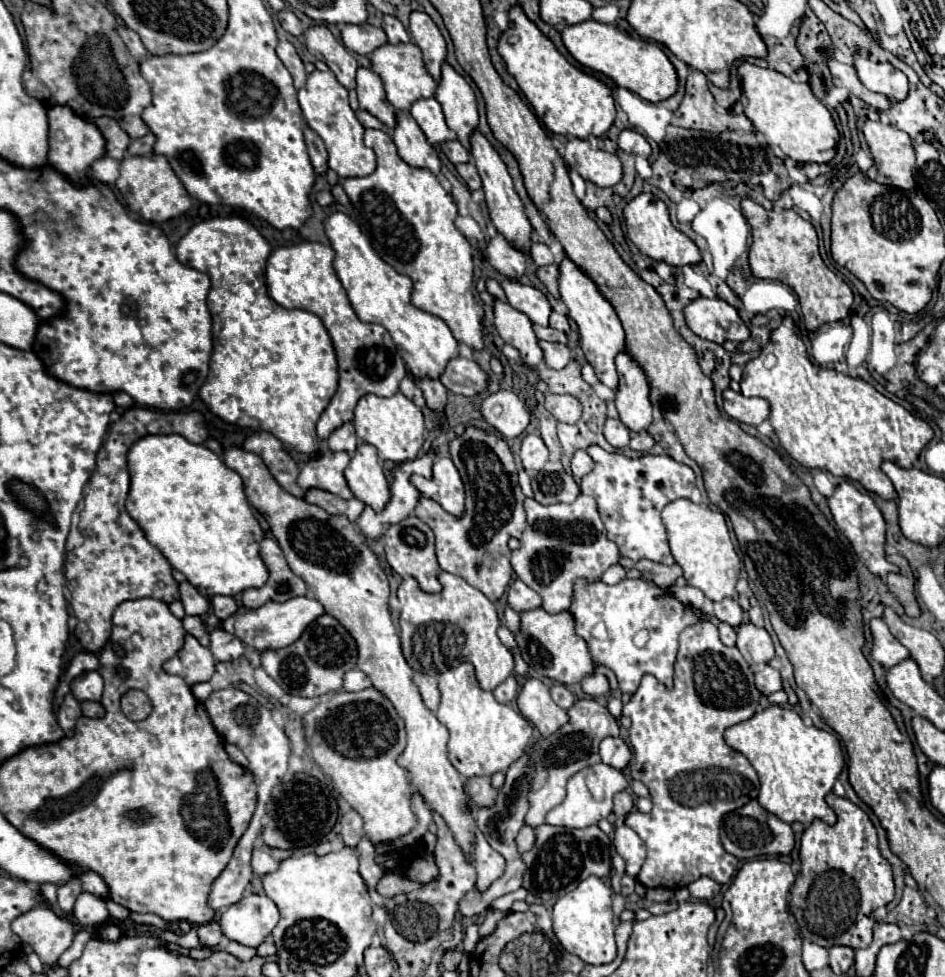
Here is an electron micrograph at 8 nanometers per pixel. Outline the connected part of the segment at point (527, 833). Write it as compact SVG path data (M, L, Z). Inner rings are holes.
M524 828L520 830L520 834L516 836L516 846L518 846L518 852L526 852L534 846L534 830L532 828Z

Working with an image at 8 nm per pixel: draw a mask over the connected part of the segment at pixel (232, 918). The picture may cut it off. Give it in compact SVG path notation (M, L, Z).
M250 894L220 914L220 928L228 940L256 948L278 924L278 908L266 894Z

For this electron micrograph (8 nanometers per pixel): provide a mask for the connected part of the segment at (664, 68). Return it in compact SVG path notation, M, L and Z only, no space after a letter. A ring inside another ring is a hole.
M584 20L580 24L566 26L562 30L562 42L578 64L612 78L618 86L636 92L644 100L662 102L670 98L678 88L676 70L658 44L642 38L632 38L610 24Z

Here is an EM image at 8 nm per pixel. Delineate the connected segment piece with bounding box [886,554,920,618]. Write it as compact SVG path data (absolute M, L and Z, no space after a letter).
M900 554L888 556L888 560L900 568L898 574L888 574L888 578L886 578L888 590L898 598L898 602L904 606L904 610L910 618L918 618L920 606L918 606L916 596L914 596L914 574L912 574L908 562Z

